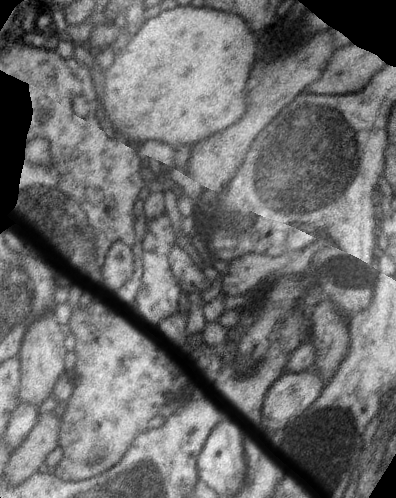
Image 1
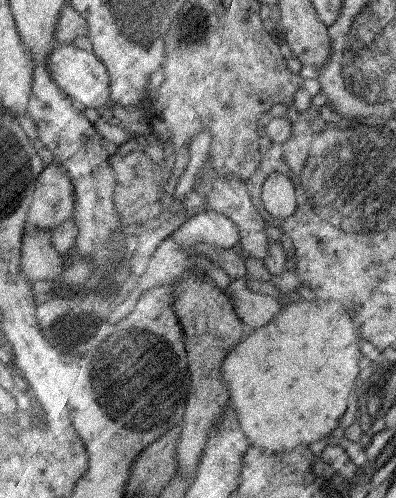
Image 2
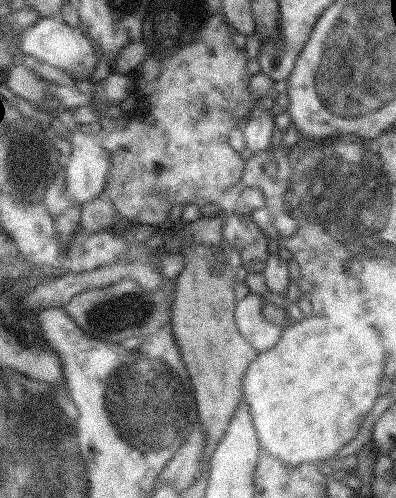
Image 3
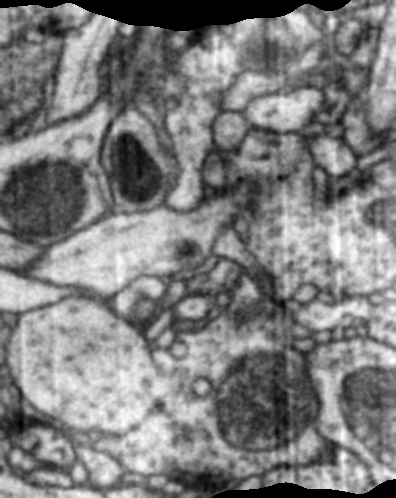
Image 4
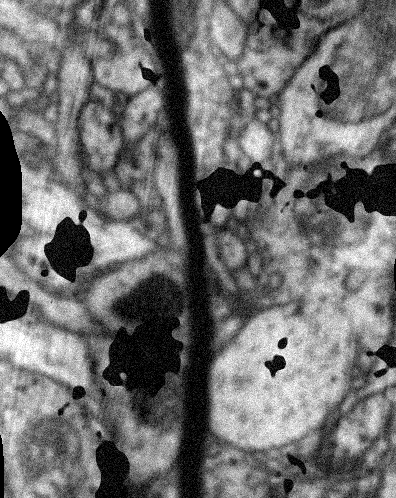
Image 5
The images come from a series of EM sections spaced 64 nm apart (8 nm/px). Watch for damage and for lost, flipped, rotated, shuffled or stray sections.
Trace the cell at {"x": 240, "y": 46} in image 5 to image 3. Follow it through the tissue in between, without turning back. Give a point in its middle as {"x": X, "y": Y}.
{"x": 236, "y": 3}

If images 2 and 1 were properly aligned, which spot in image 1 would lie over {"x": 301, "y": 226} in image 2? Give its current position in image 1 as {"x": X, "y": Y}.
{"x": 114, "y": 229}

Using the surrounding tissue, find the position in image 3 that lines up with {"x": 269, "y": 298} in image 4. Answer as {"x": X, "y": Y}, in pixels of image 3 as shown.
{"x": 236, "y": 177}

